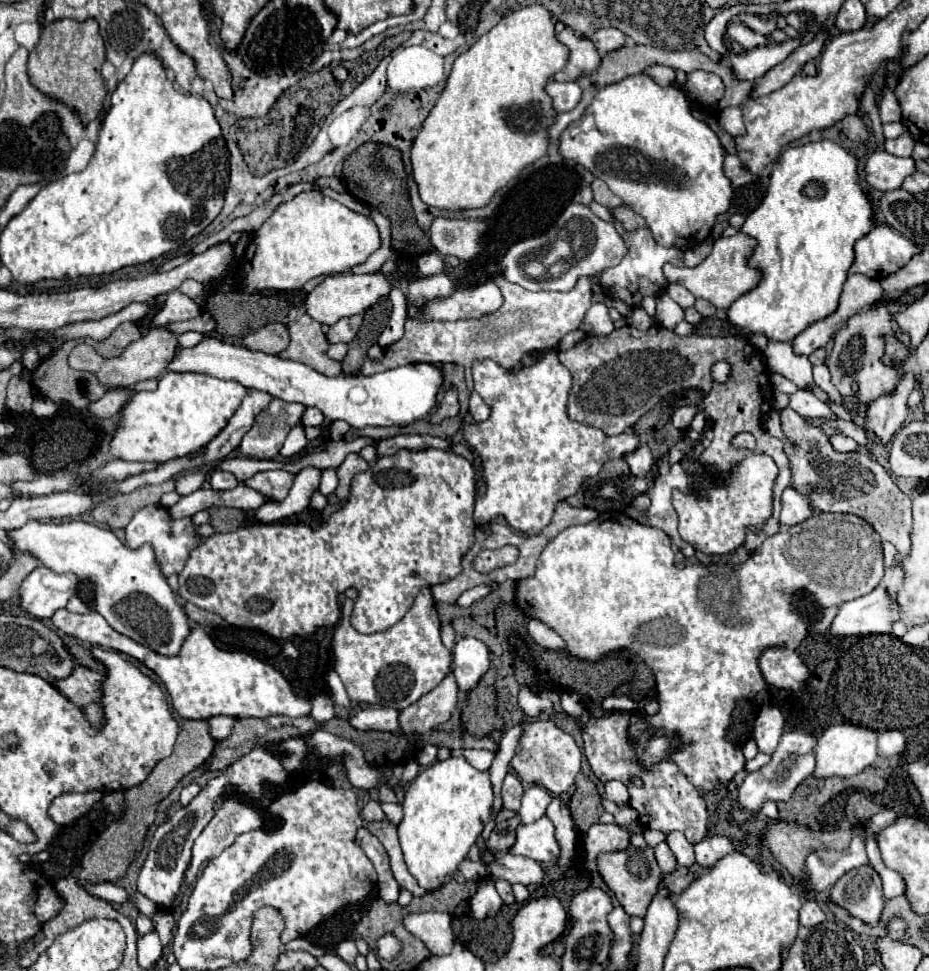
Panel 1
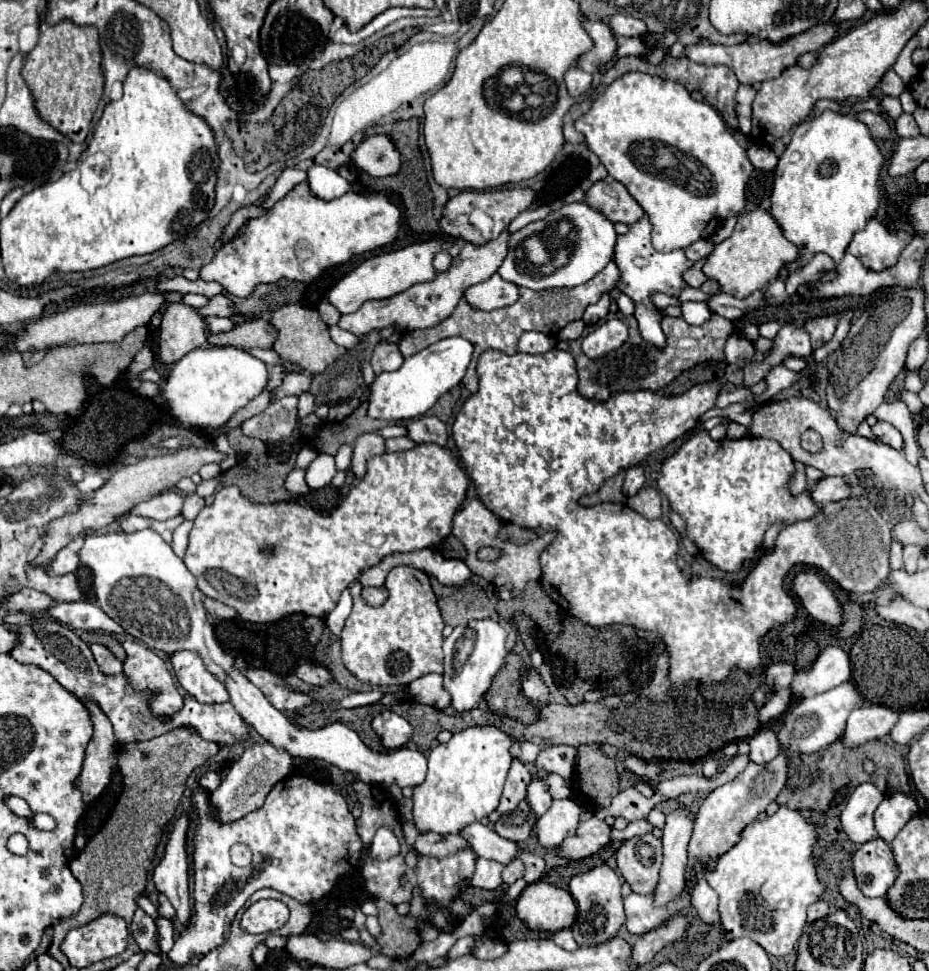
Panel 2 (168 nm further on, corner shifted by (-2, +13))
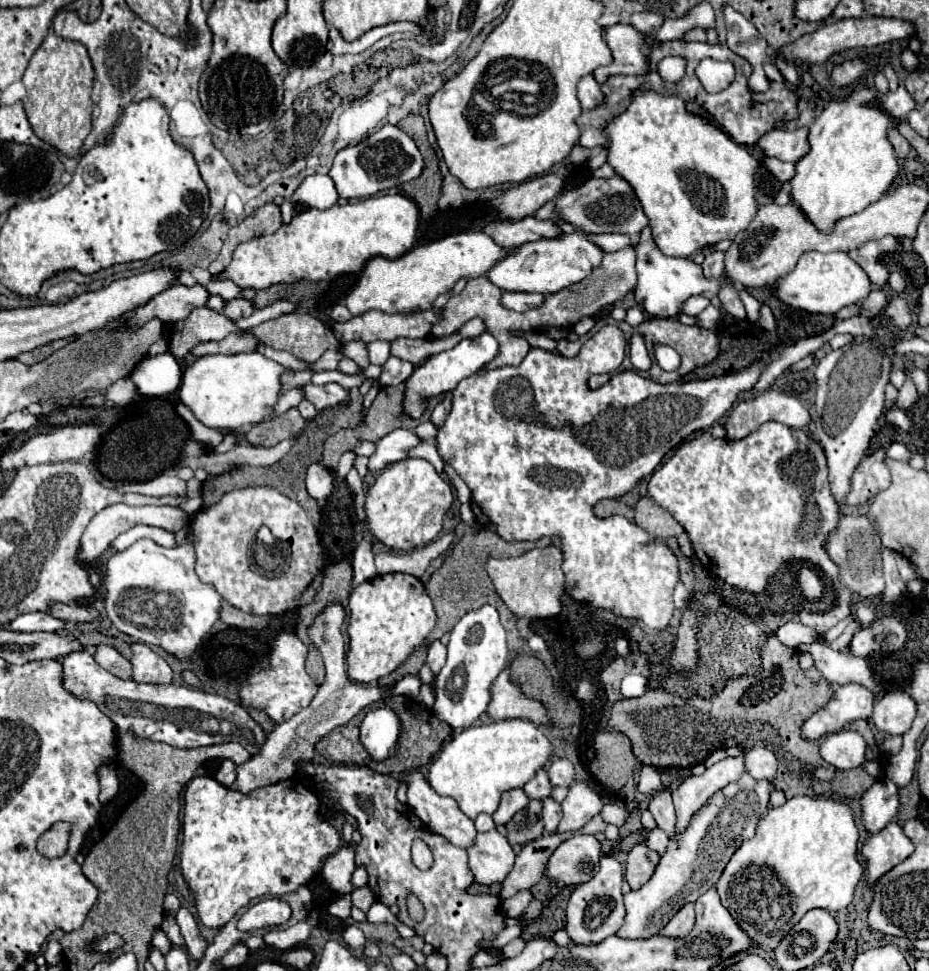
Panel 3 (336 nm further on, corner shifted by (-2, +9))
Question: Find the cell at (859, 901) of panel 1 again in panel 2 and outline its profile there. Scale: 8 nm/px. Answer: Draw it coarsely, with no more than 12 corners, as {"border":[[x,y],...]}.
{"border":[[881,837],[859,845],[853,873],[867,897],[883,897],[899,875]]}

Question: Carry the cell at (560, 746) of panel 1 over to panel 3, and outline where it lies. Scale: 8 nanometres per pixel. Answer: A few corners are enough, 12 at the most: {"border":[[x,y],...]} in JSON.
{"border":[[553,759],[549,779],[553,787],[569,787],[575,771],[569,759]]}

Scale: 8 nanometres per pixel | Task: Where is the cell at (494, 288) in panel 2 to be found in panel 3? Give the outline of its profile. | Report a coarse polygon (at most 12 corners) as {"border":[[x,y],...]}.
{"border":[[511,293],[501,295],[501,305],[513,311],[529,311],[543,303],[545,295]]}

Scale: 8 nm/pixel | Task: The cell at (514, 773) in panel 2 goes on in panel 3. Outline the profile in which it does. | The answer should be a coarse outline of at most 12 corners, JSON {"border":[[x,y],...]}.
{"border":[[521,787],[505,791],[493,813],[497,825],[505,825],[527,803]]}

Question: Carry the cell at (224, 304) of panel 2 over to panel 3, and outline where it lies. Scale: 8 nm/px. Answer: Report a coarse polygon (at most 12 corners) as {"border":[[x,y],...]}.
{"border":[[247,299],[227,301],[223,315],[229,319],[249,317],[253,309]]}

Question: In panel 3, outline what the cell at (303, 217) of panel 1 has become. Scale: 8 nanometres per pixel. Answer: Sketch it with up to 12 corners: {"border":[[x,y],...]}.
{"border":[[417,205],[299,211],[237,245],[215,281],[331,281],[415,243]]}

